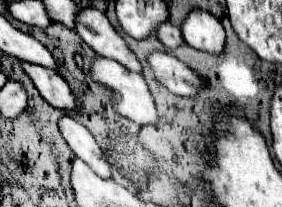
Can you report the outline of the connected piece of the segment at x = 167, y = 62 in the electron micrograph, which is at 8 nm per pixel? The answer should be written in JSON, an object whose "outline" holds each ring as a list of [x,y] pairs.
{"outline":[[[153,52],[149,56],[149,64],[155,70],[159,84],[177,96],[195,96],[203,82],[207,82],[199,72],[187,68],[181,60],[175,60],[175,56],[167,52]]]}

